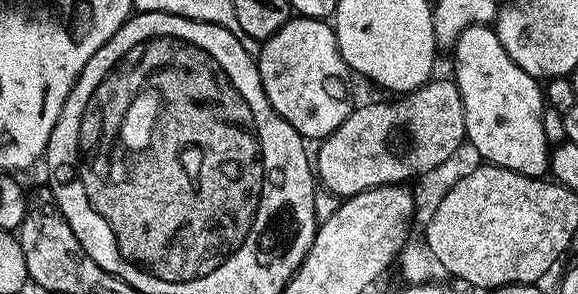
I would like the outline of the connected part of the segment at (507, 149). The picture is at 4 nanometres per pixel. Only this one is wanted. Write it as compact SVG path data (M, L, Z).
M475 24L458 38L455 48L451 49L452 72L458 90L462 94L462 106L466 114L467 143L481 157L485 164L496 164L499 168L514 170L523 176L540 178L550 168L550 145L546 138L546 130L542 130L546 101L541 81L537 77L526 74L510 54L506 54L506 46L498 38L495 27L486 24Z

